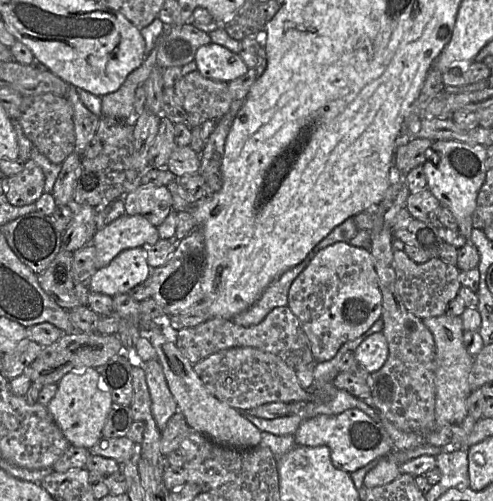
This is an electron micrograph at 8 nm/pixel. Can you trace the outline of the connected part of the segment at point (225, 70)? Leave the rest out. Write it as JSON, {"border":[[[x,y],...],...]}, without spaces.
{"border":[[[213,42],[198,48],[194,62],[202,76],[227,83],[249,69],[239,54]]]}

